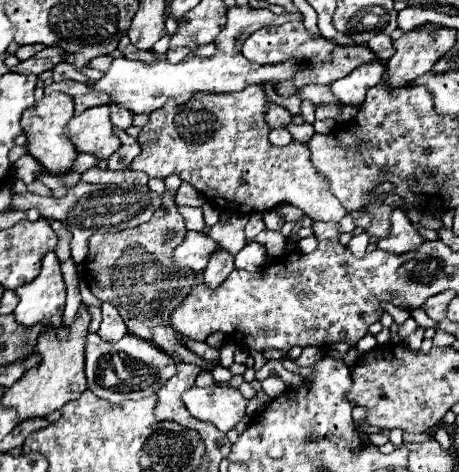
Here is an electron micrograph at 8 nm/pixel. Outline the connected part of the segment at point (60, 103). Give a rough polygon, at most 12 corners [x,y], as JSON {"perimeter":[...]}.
{"perimeter":[[52,92],[22,114],[26,150],[52,174],[76,158],[64,128],[68,94]]}

